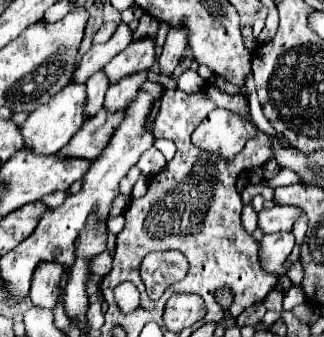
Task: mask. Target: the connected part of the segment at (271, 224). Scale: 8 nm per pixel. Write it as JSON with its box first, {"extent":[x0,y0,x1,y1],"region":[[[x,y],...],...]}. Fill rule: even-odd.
{"extent":[259,204,303,234],"region":[[[275,204],[273,208],[263,208],[259,212],[259,228],[265,234],[279,232],[279,230],[291,230],[299,216],[303,216],[303,210],[299,210],[297,206]]]}

